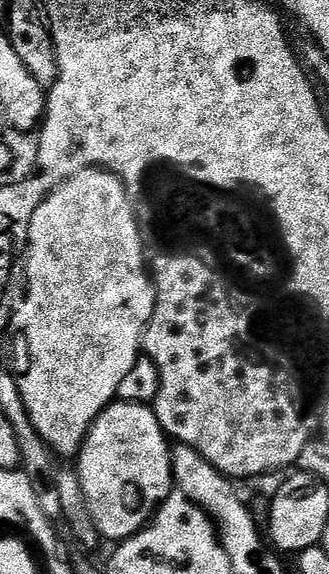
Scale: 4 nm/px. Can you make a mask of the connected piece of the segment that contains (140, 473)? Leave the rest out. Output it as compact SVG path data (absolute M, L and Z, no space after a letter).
M120 401L110 403L105 412L93 422L93 427L89 430L89 436L81 447L77 461L75 470L77 476L81 478L83 493L87 497L93 523L96 524L97 531L105 541L109 539L124 541L133 536L136 531L140 531L152 520L155 505L164 504L175 487L170 440L159 425L157 414L153 412L152 406L144 403Z

